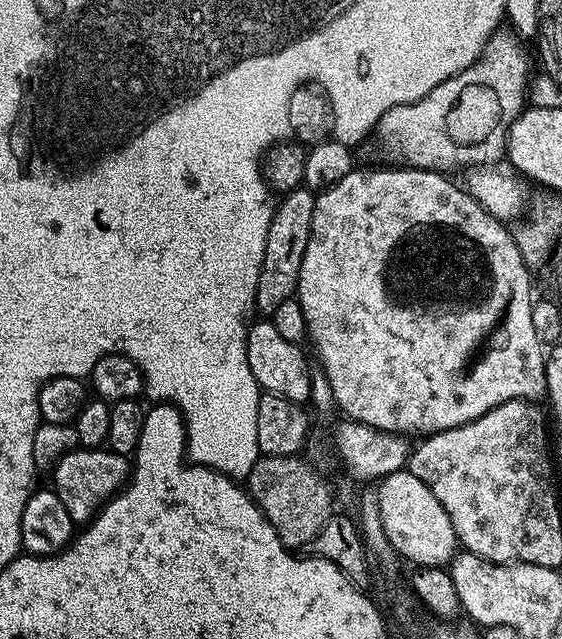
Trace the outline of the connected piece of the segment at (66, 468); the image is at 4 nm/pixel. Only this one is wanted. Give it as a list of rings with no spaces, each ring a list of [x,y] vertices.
[[[76,449],[55,462],[53,474],[53,489],[61,497],[61,505],[69,509],[72,523],[83,525],[94,519],[96,511],[128,482],[129,459],[109,449]]]

